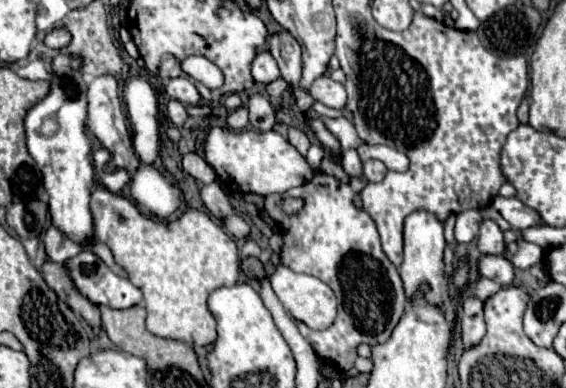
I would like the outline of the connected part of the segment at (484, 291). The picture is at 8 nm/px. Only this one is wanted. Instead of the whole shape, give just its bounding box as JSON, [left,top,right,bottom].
[475,277,500,302]

